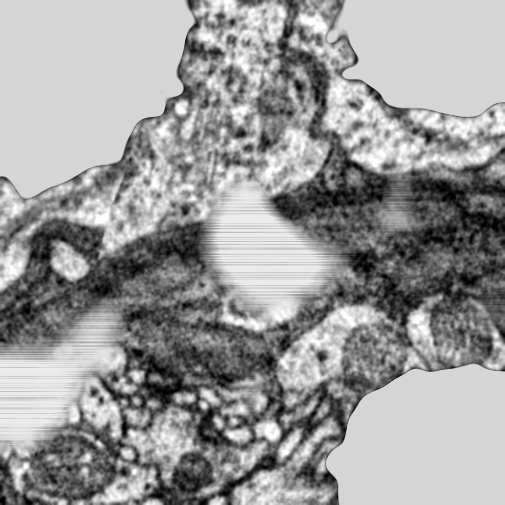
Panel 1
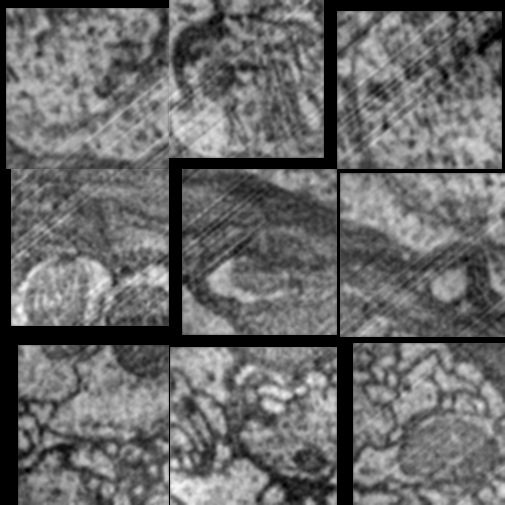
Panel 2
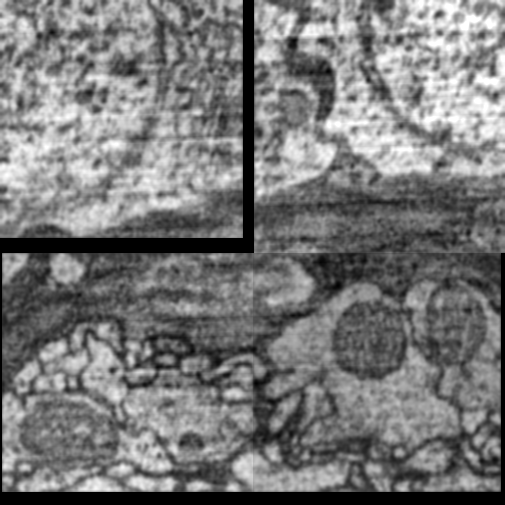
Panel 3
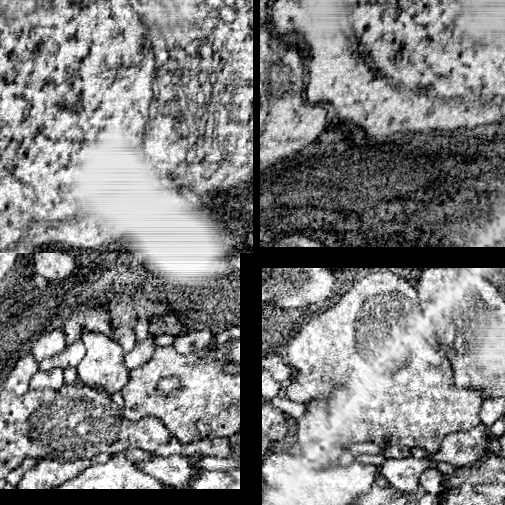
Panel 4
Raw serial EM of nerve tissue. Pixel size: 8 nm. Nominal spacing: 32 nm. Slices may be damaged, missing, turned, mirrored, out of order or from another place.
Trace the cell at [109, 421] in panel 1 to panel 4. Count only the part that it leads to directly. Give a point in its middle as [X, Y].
[101, 368]

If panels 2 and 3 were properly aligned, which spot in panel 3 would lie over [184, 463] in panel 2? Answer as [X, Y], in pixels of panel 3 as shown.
[308, 457]

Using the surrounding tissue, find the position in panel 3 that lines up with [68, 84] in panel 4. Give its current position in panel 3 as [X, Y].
[81, 74]

